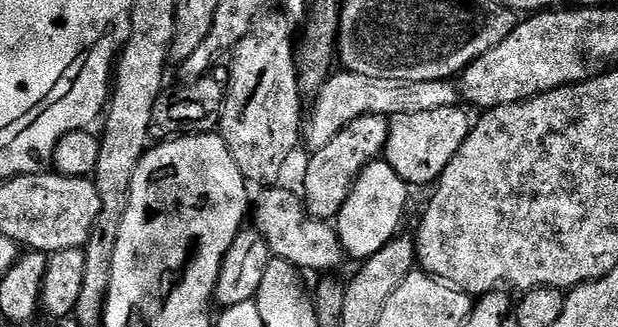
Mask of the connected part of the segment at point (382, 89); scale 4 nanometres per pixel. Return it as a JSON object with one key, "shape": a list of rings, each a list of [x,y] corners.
{"shape":[[[334,72],[313,95],[314,107],[309,107],[308,117],[304,122],[304,142],[316,151],[332,136],[336,136],[352,120],[365,114],[411,114],[412,112],[432,112],[432,108],[458,106],[459,87],[450,80],[375,80],[373,76],[360,76],[349,72]]]}

